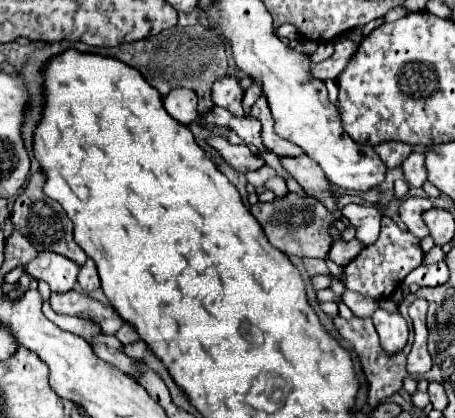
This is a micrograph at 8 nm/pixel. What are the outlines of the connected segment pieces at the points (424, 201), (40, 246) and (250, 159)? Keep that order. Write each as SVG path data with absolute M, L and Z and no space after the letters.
M418 196L404 198L398 208L398 216L414 236L424 238L424 236L428 236L428 232L426 232L426 224L422 224L420 214L430 208L432 208L432 202L428 198L418 198Z
M34 172L28 180L28 184L24 186L26 192L22 192L16 202L14 202L14 208L12 208L12 214L10 214L10 220L12 220L12 226L14 230L18 230L22 236L26 236L30 240L30 244L40 252L40 250L50 250L50 252L56 252L56 254L62 254L74 262L78 262L80 266L86 262L86 254L84 250L74 242L72 238L72 222L70 218L66 216L66 212L62 210L62 206L58 202L54 202L52 198L48 198L44 192L42 192L42 184L44 184L44 176L42 172Z
M210 136L210 138L208 138L208 144L210 144L212 148L216 148L216 150L220 152L220 156L222 156L228 164L232 164L238 172L244 172L244 174L246 174L246 172L258 170L258 168L262 168L262 166L266 164L264 158L262 158L260 154L252 154L246 144L234 146L234 144L230 144L228 140L218 138L218 136Z

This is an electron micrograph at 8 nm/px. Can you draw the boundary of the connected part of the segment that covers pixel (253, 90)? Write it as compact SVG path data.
M252 84L252 86L244 92L244 98L242 98L242 106L244 106L244 110L248 112L250 106L252 106L258 98L260 98L260 88L258 88L258 84Z

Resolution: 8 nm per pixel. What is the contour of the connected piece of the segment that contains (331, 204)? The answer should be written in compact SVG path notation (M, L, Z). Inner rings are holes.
M300 154L300 156L294 156L294 158L292 156L282 156L280 162L310 196L314 196L322 204L326 204L326 208L330 212L336 210L336 202L330 196L328 180L326 180L322 168L312 158L308 158L306 154Z

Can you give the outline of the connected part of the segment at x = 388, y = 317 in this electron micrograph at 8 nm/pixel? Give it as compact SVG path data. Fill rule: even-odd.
M376 310L374 316L374 326L376 326L376 332L380 336L380 346L386 354L398 354L404 346L406 346L406 340L408 340L408 326L406 326L406 320L400 316L400 312L386 312L386 310Z

